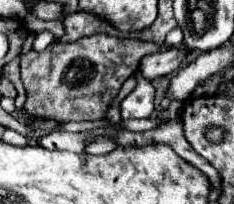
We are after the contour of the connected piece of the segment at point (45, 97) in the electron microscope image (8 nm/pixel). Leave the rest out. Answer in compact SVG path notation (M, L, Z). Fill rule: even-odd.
M92 34L72 44L50 44L42 52L30 50L22 60L22 84L26 90L26 112L58 122L106 120L110 102L122 84L138 70L142 56L168 50L168 44L144 42L136 38L116 38L108 34Z

